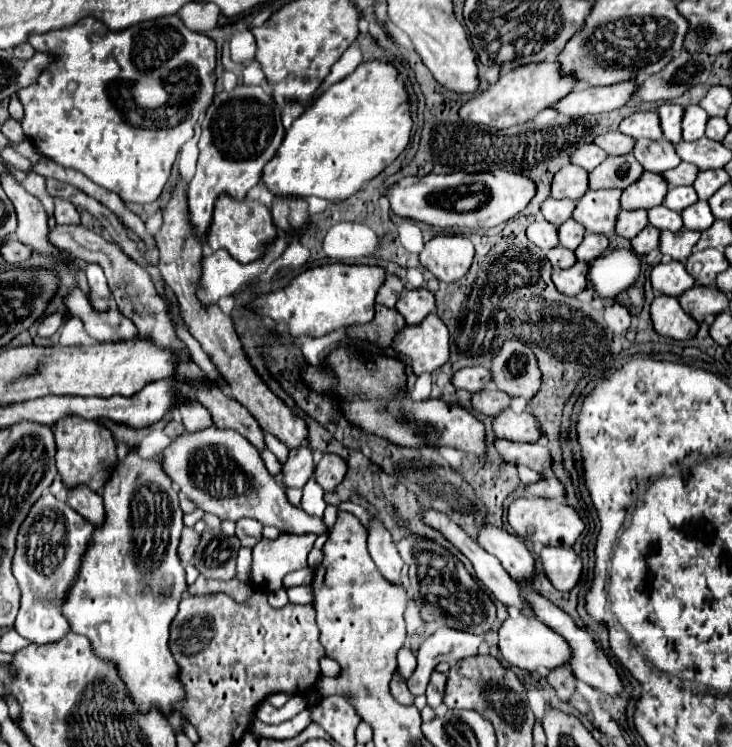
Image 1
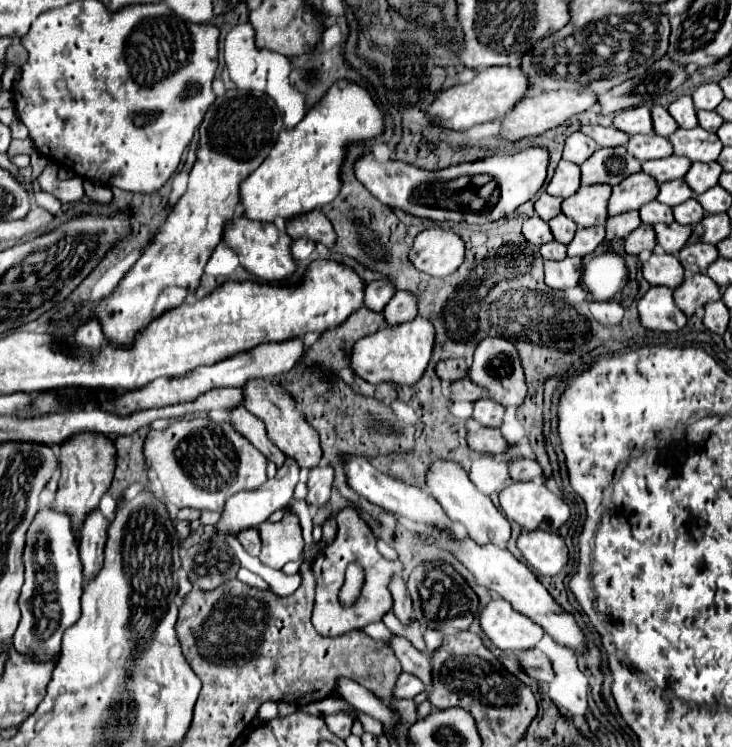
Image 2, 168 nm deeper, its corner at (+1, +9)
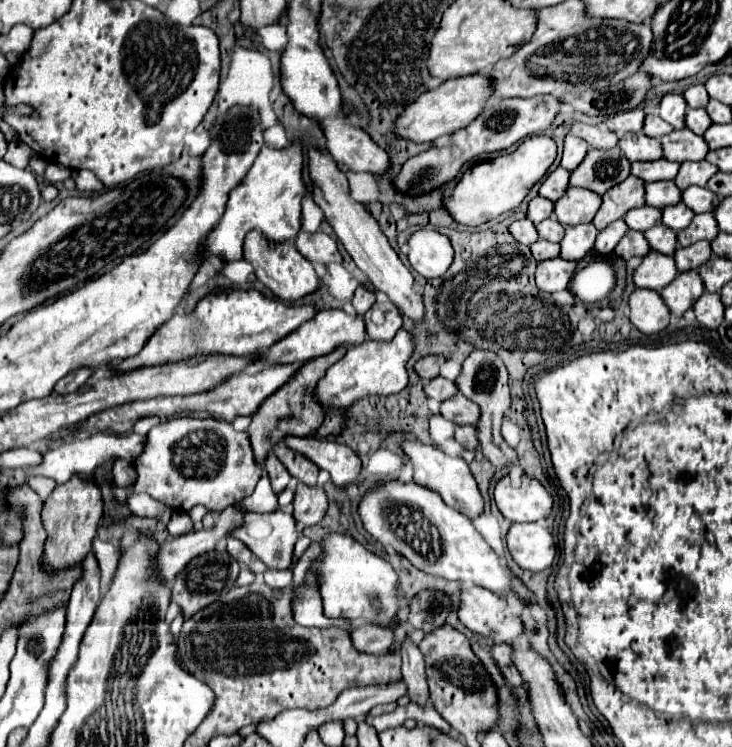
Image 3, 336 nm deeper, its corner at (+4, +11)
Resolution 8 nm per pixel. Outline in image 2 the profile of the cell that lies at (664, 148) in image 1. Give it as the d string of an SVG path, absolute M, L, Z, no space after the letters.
M645 134L645 136L631 136L627 142L629 154L633 154L639 162L645 160L657 160L673 154L671 142L667 138L661 138L657 134Z

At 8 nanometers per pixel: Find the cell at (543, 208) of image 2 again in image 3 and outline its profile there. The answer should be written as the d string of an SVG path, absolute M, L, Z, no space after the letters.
M536 196L536 198L530 200L530 204L528 204L528 214L526 214L526 216L528 216L534 224L538 224L538 222L550 218L552 212L554 212L554 202L550 202L550 200L542 198L542 196Z

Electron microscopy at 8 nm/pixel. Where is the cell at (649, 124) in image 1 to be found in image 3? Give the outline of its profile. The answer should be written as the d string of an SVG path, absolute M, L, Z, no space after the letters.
M642 108L620 112L620 114L614 114L606 120L606 126L616 134L638 132L638 130L642 130L642 124L644 124L644 110Z

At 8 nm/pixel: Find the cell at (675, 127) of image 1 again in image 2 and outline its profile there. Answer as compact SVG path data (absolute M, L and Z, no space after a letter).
M655 106L651 110L651 118L653 118L653 130L655 130L655 134L659 134L663 138L667 138L669 134L673 134L679 128L677 122L673 122L671 114L663 106Z

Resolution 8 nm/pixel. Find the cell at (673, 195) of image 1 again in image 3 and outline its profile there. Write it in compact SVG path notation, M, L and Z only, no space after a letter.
M650 182L646 184L646 204L654 208L674 206L682 200L682 190L674 182Z

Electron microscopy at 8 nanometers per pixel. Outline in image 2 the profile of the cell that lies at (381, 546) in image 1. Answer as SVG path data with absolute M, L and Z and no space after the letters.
M393 576L391 584L389 584L389 590L391 590L393 600L395 600L395 606L393 606L395 616L401 620L403 626L407 626L413 618L413 610L411 610L411 598L409 598L409 592L407 592L407 586L405 586L403 578Z

